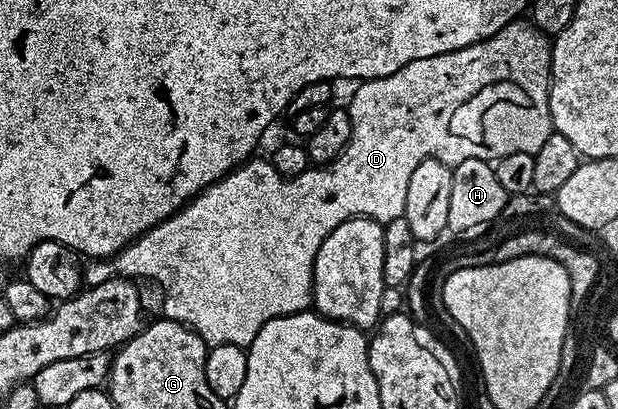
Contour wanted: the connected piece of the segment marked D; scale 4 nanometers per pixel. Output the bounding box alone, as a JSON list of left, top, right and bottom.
[113,20,553,348]

